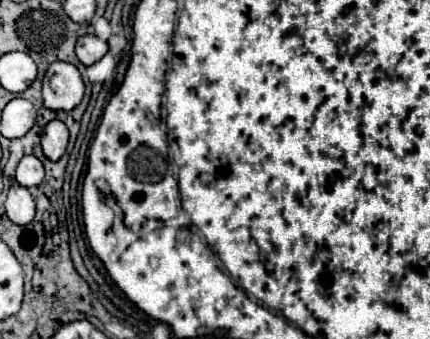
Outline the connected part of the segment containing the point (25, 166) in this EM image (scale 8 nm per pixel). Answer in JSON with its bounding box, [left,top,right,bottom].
[16,156,44,188]

